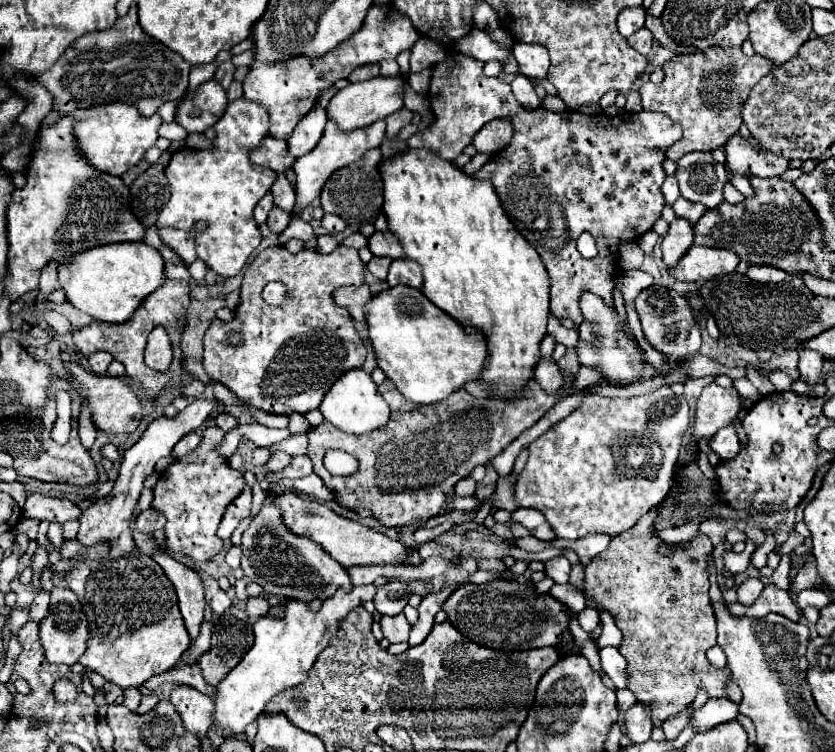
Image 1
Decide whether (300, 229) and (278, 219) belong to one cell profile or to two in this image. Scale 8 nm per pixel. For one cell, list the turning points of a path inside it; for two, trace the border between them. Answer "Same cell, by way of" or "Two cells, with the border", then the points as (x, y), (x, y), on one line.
Two cells, with the border (280, 234), (281, 232), (284, 232), (287, 229), (287, 226), (291, 221), (292, 214)

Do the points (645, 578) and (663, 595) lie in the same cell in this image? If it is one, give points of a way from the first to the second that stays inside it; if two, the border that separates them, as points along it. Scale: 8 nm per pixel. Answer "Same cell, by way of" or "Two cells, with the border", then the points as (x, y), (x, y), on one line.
Same cell, by way of (660, 601)

